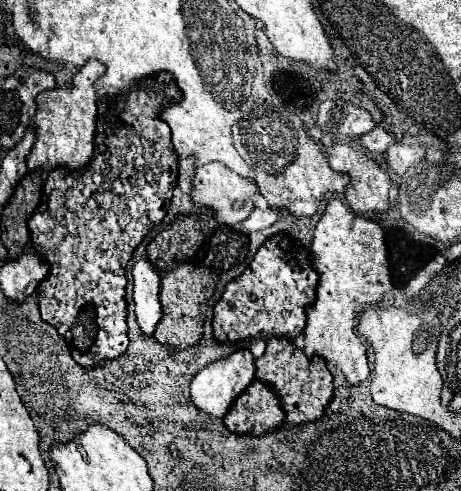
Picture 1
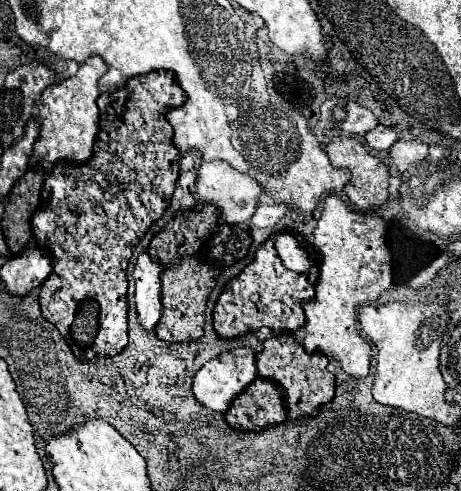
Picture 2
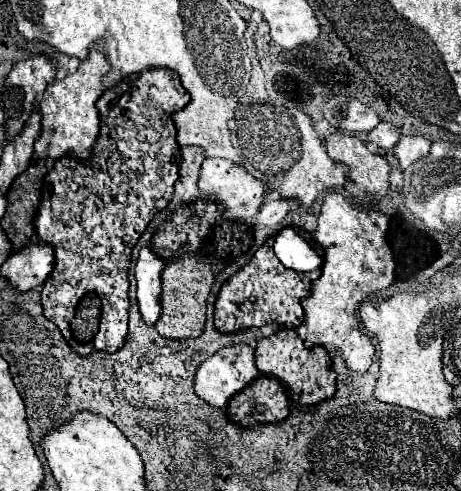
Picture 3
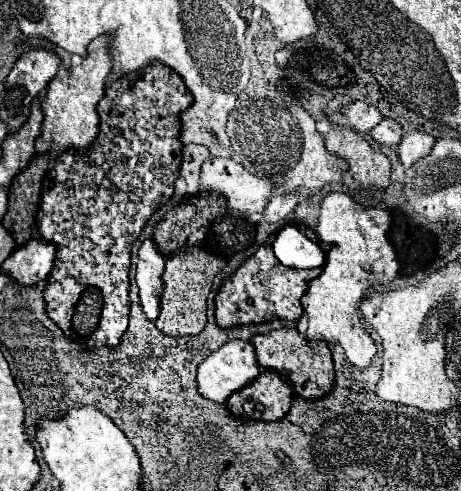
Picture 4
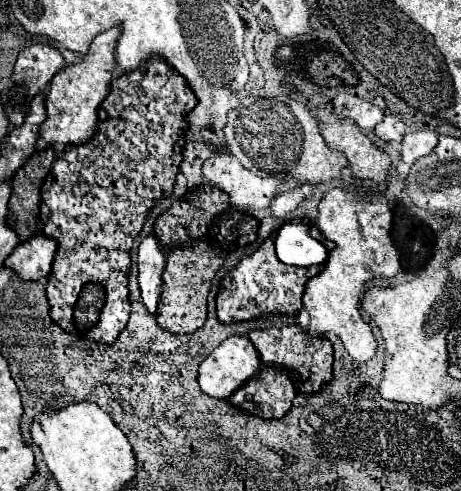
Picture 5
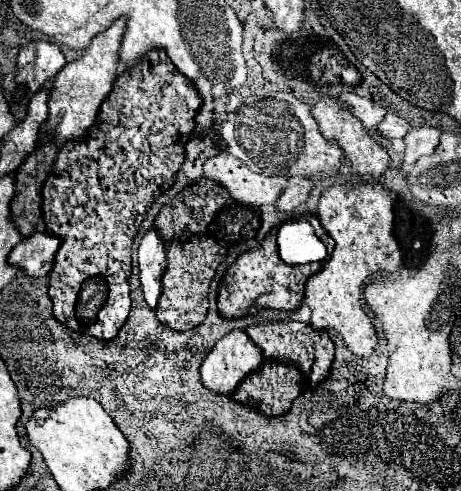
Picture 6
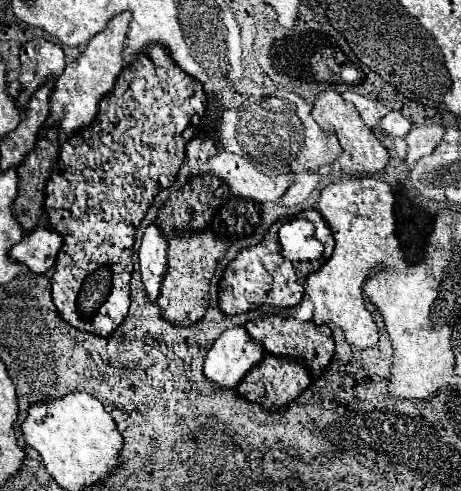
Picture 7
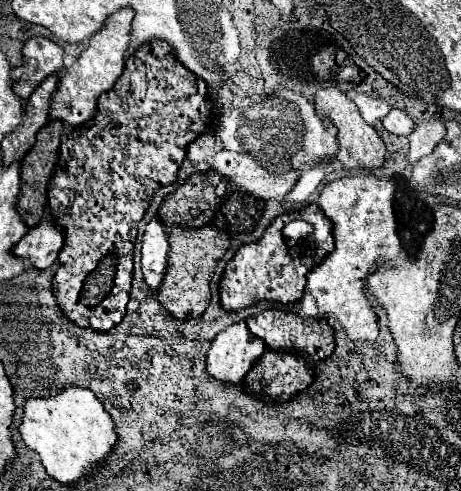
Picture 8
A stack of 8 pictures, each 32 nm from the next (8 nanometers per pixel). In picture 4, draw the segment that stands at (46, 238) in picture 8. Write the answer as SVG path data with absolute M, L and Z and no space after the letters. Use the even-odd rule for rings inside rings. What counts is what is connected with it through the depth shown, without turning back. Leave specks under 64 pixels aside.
M30 240L26 246L16 248L4 264L2 272L16 280L20 286L32 286L46 280L54 264L56 246L44 240Z

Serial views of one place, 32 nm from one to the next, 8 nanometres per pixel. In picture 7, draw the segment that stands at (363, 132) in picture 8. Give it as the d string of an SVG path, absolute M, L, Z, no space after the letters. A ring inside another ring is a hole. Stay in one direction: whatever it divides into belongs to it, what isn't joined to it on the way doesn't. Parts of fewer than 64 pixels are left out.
M322 92L322 94L318 94L316 104L312 108L312 116L322 126L322 130L326 134L336 134L336 138L338 138L343 150L338 161L344 173L378 174L378 172L382 172L386 168L386 164L388 164L386 148L376 140L372 130L366 128L366 124L360 120L356 108L350 102L342 100L342 96L338 92Z

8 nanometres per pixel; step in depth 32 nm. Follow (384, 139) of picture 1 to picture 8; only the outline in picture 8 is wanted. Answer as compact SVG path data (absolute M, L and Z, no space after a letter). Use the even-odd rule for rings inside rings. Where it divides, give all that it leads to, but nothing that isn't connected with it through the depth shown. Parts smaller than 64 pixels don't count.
M390 110L390 114L384 116L382 126L384 126L390 134L408 136L408 132L412 132L412 128L414 128L414 120L412 120L406 112L402 112L402 110Z

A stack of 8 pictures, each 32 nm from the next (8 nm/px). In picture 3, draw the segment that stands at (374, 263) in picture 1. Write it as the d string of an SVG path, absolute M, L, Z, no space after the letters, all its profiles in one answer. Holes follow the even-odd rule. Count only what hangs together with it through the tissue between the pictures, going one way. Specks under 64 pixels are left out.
M338 192L324 198L314 242L322 248L322 274L312 284L312 296L302 300L306 314L306 348L324 346L338 352L348 370L364 374L374 358L374 346L360 328L358 308L378 290L384 290L394 280L394 254L386 242L388 218L378 210L360 208Z

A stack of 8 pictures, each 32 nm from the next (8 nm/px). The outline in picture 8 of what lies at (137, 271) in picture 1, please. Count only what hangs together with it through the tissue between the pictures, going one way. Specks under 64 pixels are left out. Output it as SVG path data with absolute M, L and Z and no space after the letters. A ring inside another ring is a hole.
M154 218L144 232L142 240L142 274L144 282L152 292L158 292L160 282L166 272L168 260L168 236L164 234L164 226L158 218Z

